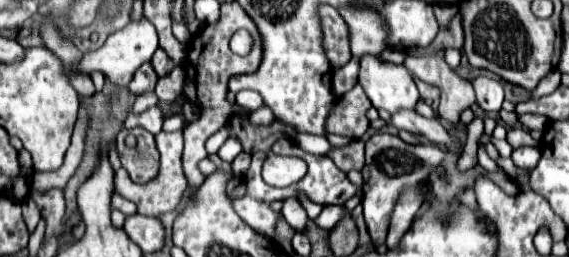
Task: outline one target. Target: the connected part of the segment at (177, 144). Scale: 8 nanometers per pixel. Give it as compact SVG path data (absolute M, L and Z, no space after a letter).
M183 129L181 131L161 131L155 135L155 142L160 154L159 173L147 181L145 185L139 185L139 183L131 183L131 179L127 177L127 171L125 169L119 169L115 173L115 189L119 195L123 195L125 199L133 201L137 205L137 213L141 215L147 215L147 217L157 217L157 215L163 215L163 213L169 213L173 211L179 203L181 203L181 197L187 189L187 179L185 179L185 173L183 173L183 165L181 165L181 155L183 155Z

